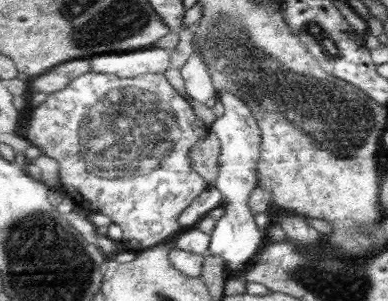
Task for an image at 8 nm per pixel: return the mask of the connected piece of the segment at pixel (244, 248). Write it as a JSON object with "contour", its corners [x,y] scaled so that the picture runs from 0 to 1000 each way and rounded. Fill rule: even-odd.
{"contour":[[[572,302],[562,329],[580,352],[580,375],[577,385],[559,389],[541,422],[567,462],[575,498],[564,518],[567,561],[557,621],[567,628],[580,664],[572,678],[580,718],[559,734],[544,777],[539,844],[577,857],[588,900],[629,904],[683,827],[686,777],[670,771],[670,751],[660,744],[657,704],[642,668],[668,621],[673,565],[665,558],[673,545],[678,432],[665,412],[652,359],[644,359],[624,322]]]}

